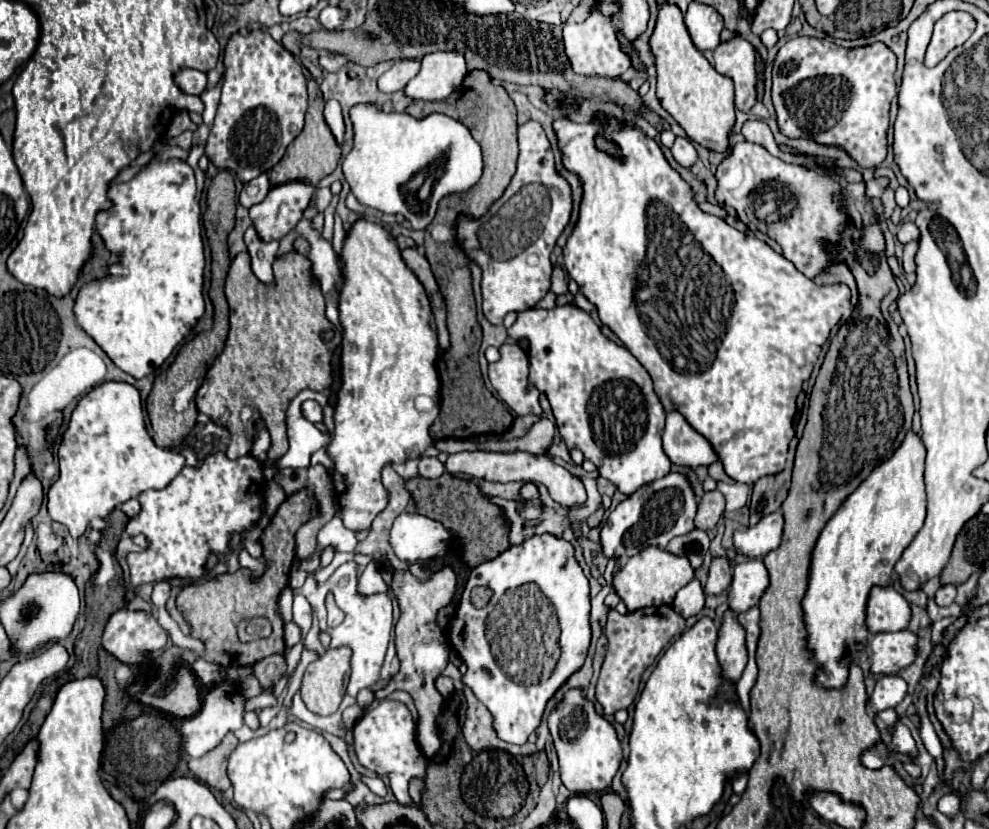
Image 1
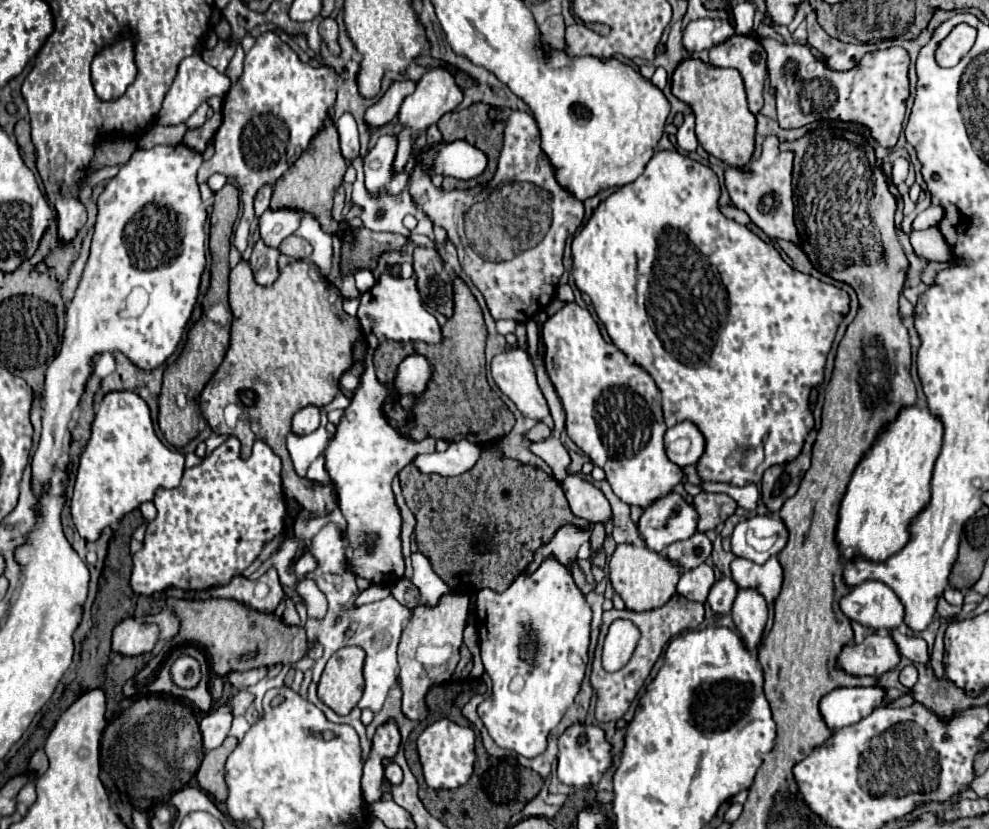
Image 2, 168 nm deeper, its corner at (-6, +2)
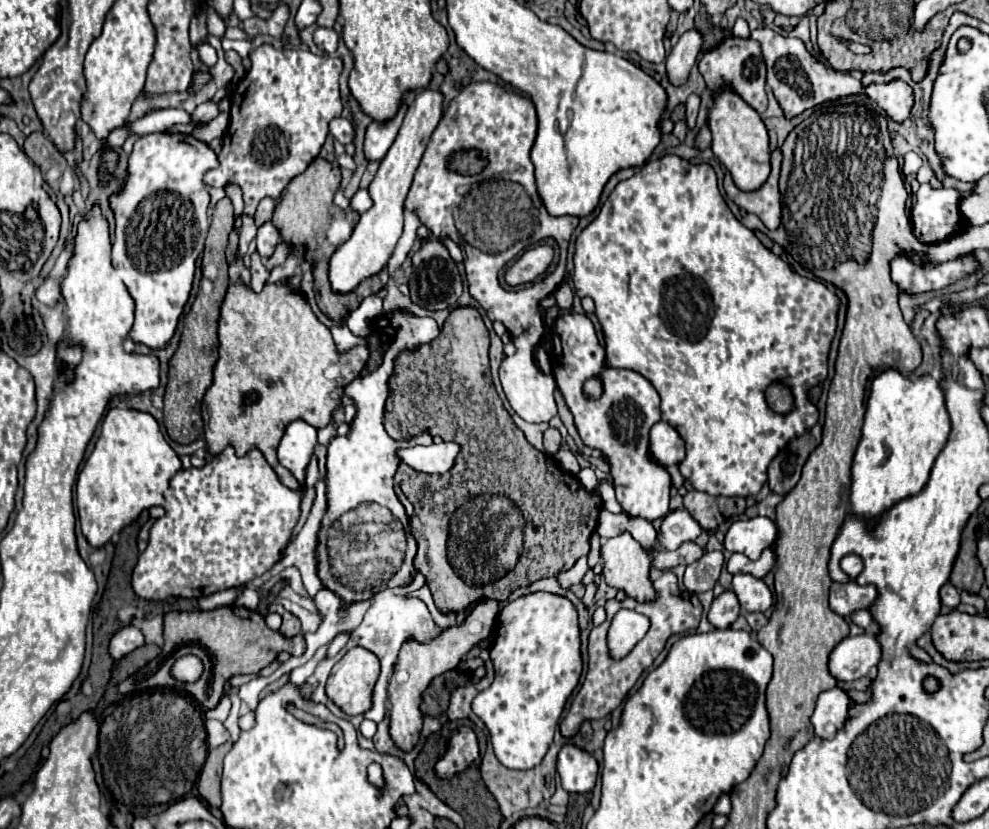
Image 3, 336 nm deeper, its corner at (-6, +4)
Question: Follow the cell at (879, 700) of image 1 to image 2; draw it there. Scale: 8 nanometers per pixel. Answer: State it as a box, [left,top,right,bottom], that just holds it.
[820,685,886,729]

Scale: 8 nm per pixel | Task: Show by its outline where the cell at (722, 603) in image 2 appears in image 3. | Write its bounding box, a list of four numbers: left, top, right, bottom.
[708,591,740,629]

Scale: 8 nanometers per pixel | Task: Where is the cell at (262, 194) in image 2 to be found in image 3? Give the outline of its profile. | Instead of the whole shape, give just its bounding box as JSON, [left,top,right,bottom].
[254,199,276,227]

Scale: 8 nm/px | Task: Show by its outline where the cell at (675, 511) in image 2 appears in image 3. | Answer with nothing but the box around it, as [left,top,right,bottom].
[660,511,702,549]

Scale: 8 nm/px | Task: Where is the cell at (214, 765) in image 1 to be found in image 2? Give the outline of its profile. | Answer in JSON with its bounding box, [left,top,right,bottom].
[196,737,238,801]

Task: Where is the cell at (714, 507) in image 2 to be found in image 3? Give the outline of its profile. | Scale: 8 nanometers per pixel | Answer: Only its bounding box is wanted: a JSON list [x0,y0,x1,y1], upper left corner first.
[684,491,746,529]

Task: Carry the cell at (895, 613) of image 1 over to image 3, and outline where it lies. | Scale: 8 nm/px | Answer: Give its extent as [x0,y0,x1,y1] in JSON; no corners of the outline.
[830,581,876,617]

